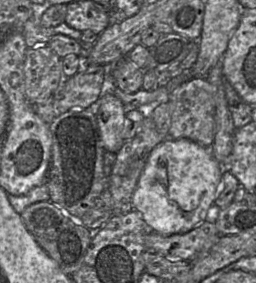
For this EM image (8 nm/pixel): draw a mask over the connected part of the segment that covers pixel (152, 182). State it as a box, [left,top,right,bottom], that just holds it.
[132,138,223,236]

